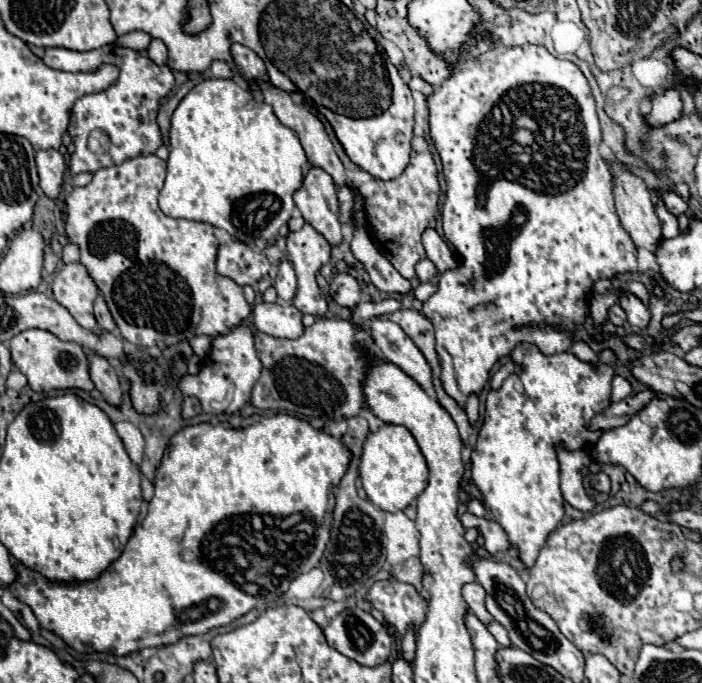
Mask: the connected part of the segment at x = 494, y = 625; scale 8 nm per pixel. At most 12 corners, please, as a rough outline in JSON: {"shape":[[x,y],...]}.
{"shape":[[496,621],[488,625],[501,646],[512,645],[508,632]]}

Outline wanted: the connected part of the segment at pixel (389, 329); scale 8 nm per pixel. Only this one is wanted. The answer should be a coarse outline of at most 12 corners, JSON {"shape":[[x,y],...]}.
{"shape":[[372,319],[382,357],[432,391],[430,365],[388,319]]}

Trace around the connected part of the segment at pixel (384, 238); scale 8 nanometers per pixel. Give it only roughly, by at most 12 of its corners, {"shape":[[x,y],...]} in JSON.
{"shape":[[414,135],[398,179],[358,187],[372,237],[414,279],[440,181]]}

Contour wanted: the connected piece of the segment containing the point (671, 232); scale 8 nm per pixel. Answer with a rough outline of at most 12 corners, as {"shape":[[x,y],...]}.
{"shape":[[656,203],[662,223],[662,237],[672,239],[680,233],[676,217]]}

